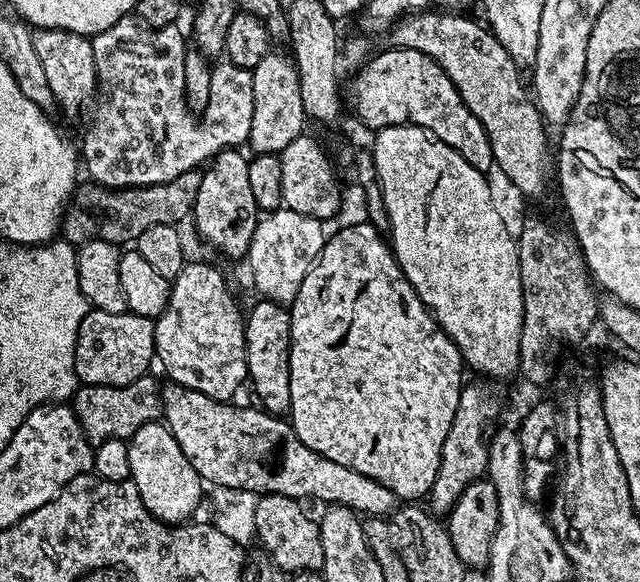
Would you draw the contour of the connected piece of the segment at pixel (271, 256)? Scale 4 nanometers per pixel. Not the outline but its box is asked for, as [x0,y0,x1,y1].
[245,208,325,304]

